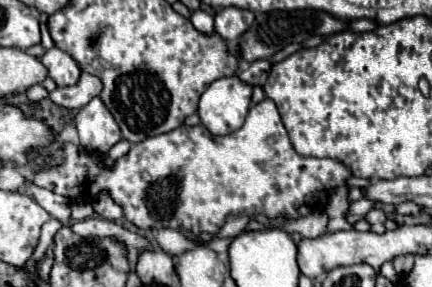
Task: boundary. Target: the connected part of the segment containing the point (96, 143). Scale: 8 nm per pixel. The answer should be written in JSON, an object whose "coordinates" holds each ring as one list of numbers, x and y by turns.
{"coordinates":[[98,97,78,109,74,123,80,135,80,145,86,151,108,151,122,139,118,123]]}

